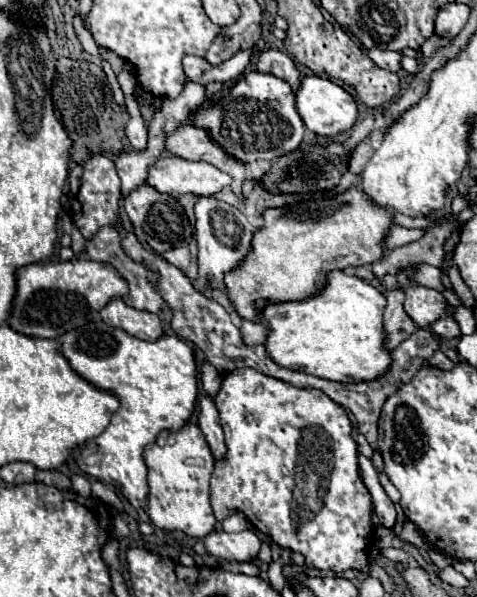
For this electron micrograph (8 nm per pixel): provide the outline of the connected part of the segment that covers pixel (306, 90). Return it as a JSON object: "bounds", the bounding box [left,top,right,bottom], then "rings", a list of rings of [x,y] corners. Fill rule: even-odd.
{"bounds":[296,75,358,137],"rings":[[[310,75],[310,77],[302,79],[302,85],[296,91],[298,91],[296,107],[298,107],[298,113],[302,115],[302,121],[308,131],[312,131],[316,135],[334,137],[334,135],[348,131],[356,123],[358,107],[356,107],[354,97],[348,91],[344,91],[340,85],[336,85],[334,81],[330,81],[326,77]]]}

